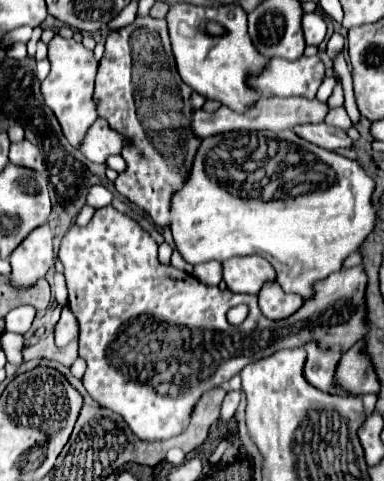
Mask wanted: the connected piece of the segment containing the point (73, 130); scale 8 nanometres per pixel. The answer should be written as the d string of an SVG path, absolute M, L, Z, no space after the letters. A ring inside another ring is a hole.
M55 34L55 38L49 42L47 58L51 62L51 72L41 84L43 100L57 116L69 144L75 144L75 148L77 148L81 144L85 132L89 130L89 126L99 118L97 102L93 98L97 60L93 58L93 52L87 50L81 42L75 42L73 38L65 40L59 34Z

